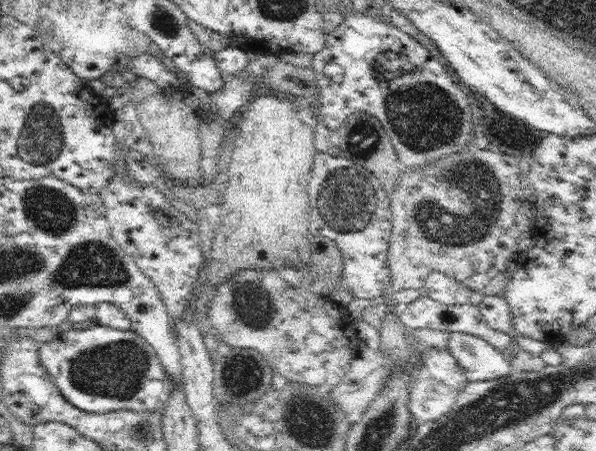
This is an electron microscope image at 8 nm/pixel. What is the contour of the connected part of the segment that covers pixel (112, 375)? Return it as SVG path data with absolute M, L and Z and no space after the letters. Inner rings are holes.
M102 324L90 328L64 329L58 337L46 343L39 343L38 360L46 368L48 377L54 378L56 387L67 402L87 413L106 413L106 411L130 410L161 411L165 408L174 387L164 366L160 363L155 349L138 332L117 330Z

